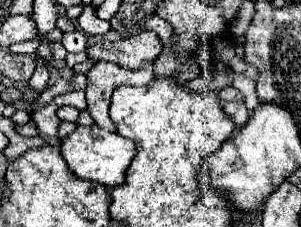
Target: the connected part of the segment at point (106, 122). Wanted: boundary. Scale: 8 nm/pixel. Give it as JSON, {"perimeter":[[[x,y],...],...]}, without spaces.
{"perimeter":[[[96,62],[96,66],[90,68],[88,76],[88,86],[86,86],[86,100],[88,100],[88,112],[96,120],[100,128],[116,132],[116,126],[108,114],[110,108],[110,96],[114,86],[131,85],[144,86],[154,78],[154,62],[150,66],[138,68],[138,70],[126,70],[120,68],[118,64],[110,62]]]}

